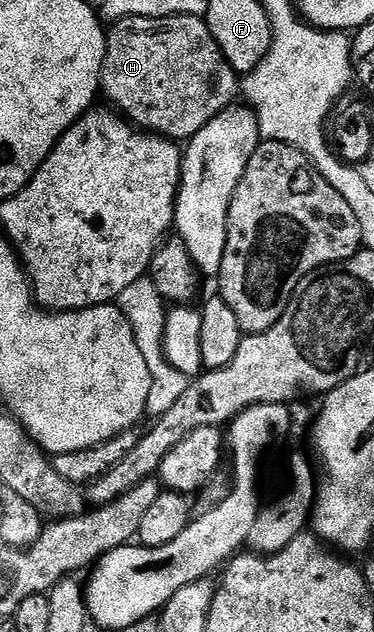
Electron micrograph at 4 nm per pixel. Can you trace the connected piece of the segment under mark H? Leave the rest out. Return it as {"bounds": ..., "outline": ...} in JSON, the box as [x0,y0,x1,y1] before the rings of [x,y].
{"bounds":[100,16,242,142],"outline":[[[127,16],[125,20],[115,21],[107,29],[106,54],[104,55],[104,65],[102,66],[102,74],[100,75],[100,87],[102,89],[103,99],[108,99],[113,109],[119,115],[123,116],[129,124],[137,129],[143,130],[153,136],[163,136],[166,140],[175,140],[177,142],[187,142],[192,139],[194,134],[198,134],[198,130],[202,130],[202,126],[209,124],[214,117],[222,114],[227,108],[233,107],[232,100],[241,91],[242,84],[238,79],[238,73],[232,69],[230,62],[226,62],[226,58],[222,54],[222,50],[218,46],[218,42],[214,42],[214,34],[210,34],[208,23],[198,16],[159,16],[158,18],[146,18],[145,16]]]}

